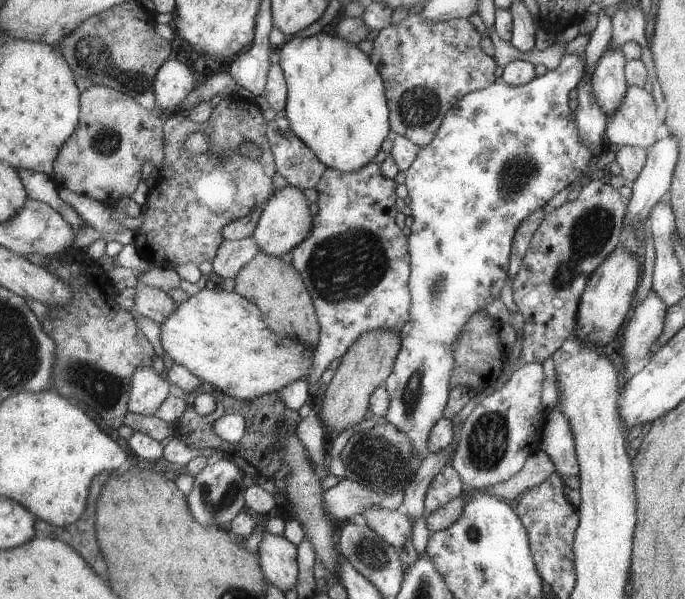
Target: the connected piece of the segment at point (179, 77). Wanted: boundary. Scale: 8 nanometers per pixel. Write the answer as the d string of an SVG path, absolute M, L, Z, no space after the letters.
M170 59L163 62L153 77L152 89L156 101L161 108L167 108L173 113L173 108L179 104L195 88L193 76L185 64Z

